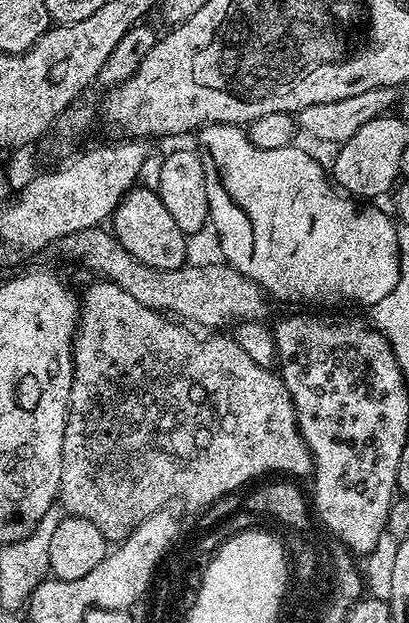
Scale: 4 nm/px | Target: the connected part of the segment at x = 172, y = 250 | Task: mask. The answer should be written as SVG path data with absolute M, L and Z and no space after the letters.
M147 185L132 187L117 205L113 216L114 223L115 238L126 251L137 257L137 261L162 271L175 271L188 262L188 236L181 229L177 229L177 221L173 221L169 209L165 209L165 201L161 201L158 190Z

